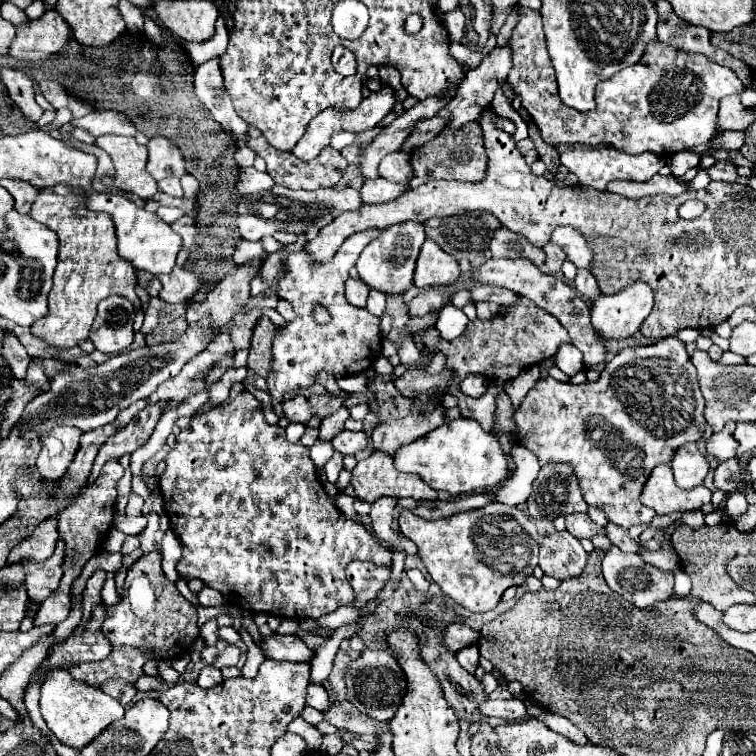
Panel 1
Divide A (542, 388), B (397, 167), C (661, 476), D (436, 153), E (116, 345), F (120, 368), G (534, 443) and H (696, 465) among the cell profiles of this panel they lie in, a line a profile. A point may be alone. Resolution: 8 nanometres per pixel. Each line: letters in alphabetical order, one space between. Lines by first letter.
A G
B
C
D
E
F
H

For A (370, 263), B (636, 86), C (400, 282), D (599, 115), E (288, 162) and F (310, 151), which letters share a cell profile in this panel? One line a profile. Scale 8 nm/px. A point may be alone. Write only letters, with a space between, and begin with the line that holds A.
A C
B D
E
F

